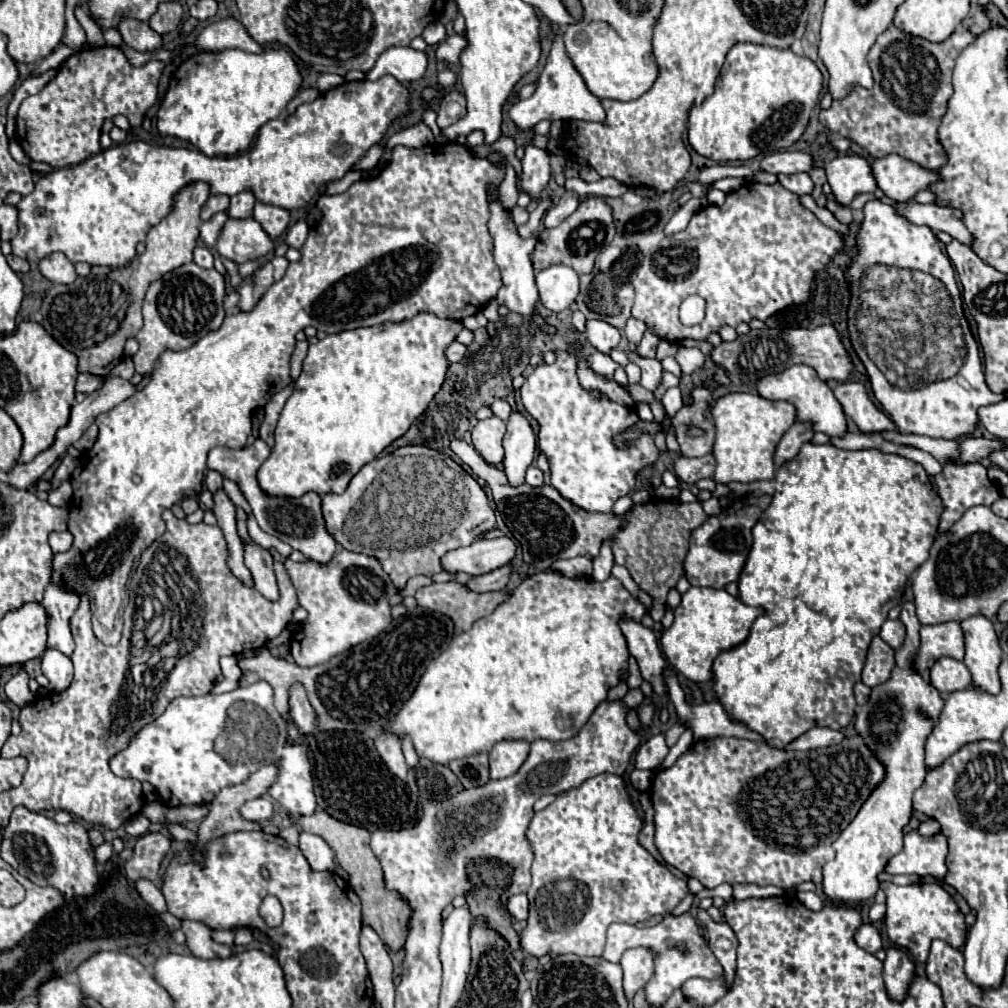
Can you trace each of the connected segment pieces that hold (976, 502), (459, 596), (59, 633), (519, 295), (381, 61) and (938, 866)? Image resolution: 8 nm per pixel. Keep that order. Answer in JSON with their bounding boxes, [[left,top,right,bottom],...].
[[934,464,1000,534],[416,582,506,634],[42,582,78,656],[488,186,554,330],[366,46,426,84],[888,830,948,880]]

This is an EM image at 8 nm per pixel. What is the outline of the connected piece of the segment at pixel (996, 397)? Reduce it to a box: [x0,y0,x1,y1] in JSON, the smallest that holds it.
[852,332,1006,440]

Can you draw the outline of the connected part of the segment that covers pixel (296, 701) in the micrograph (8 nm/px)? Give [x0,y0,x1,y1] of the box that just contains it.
[292,686,314,740]

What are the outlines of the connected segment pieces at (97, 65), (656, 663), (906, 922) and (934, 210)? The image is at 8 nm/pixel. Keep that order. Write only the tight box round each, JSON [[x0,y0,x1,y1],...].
[[16,46,164,168],[620,620,666,694],[880,882,966,962],[896,202,972,244]]

